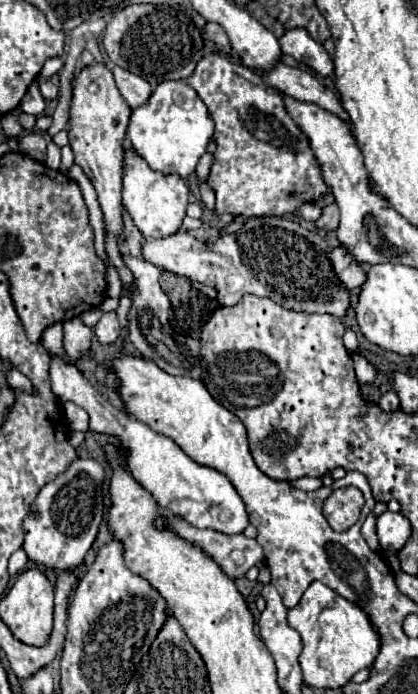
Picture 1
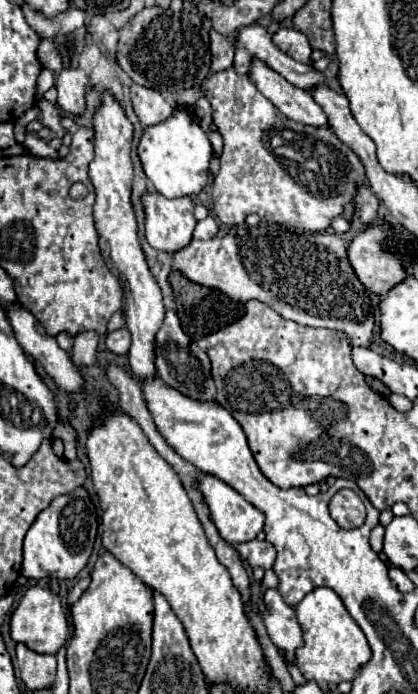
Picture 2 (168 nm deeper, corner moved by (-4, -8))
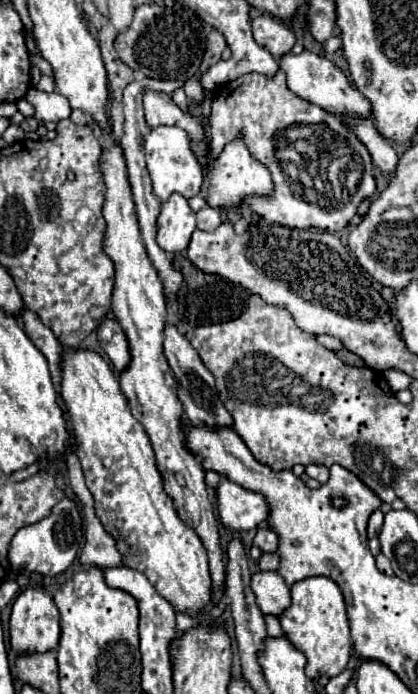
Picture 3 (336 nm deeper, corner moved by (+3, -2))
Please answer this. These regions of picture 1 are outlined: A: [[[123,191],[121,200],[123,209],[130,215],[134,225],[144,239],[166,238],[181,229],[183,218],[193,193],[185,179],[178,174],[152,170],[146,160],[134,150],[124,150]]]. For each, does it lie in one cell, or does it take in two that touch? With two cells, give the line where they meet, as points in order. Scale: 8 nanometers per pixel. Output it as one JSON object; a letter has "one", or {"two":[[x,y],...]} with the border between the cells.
{"A":"one"}

